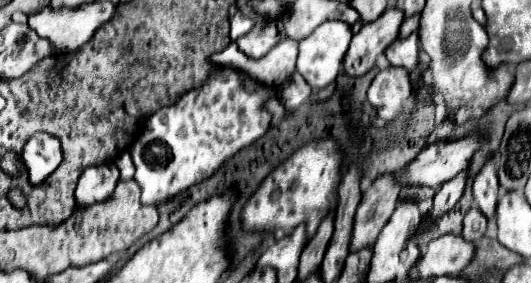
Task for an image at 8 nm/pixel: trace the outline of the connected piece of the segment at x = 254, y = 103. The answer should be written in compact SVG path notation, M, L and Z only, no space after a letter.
M234 69L214 71L208 81L182 95L174 105L158 109L144 125L142 135L130 145L136 167L134 181L142 189L144 205L174 197L198 181L210 177L226 159L260 139L270 125L270 113L264 111L268 93L248 93Z

